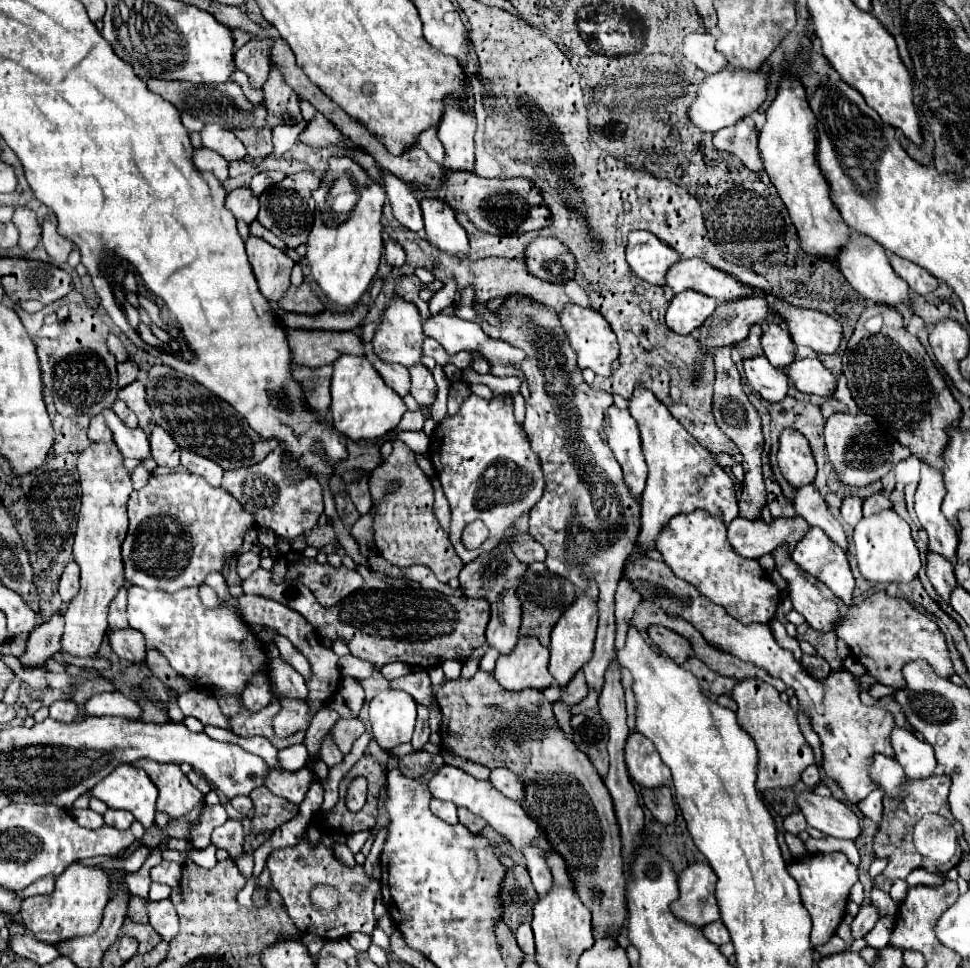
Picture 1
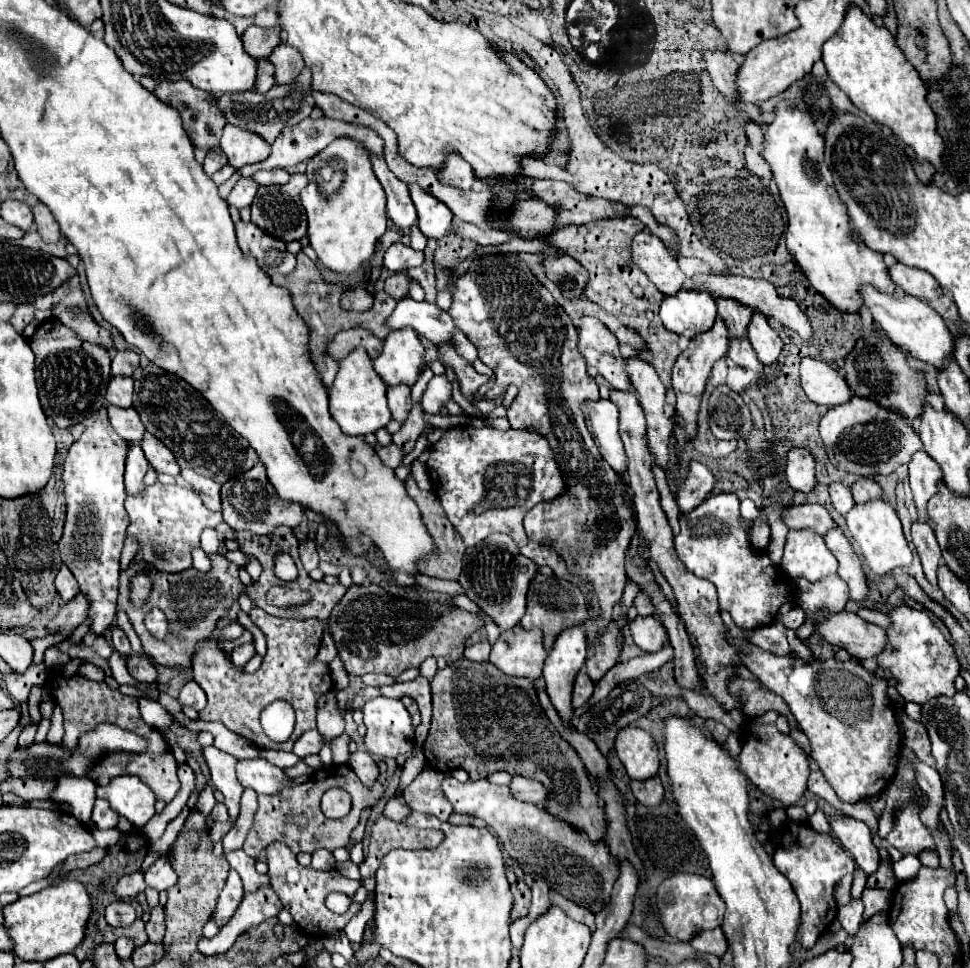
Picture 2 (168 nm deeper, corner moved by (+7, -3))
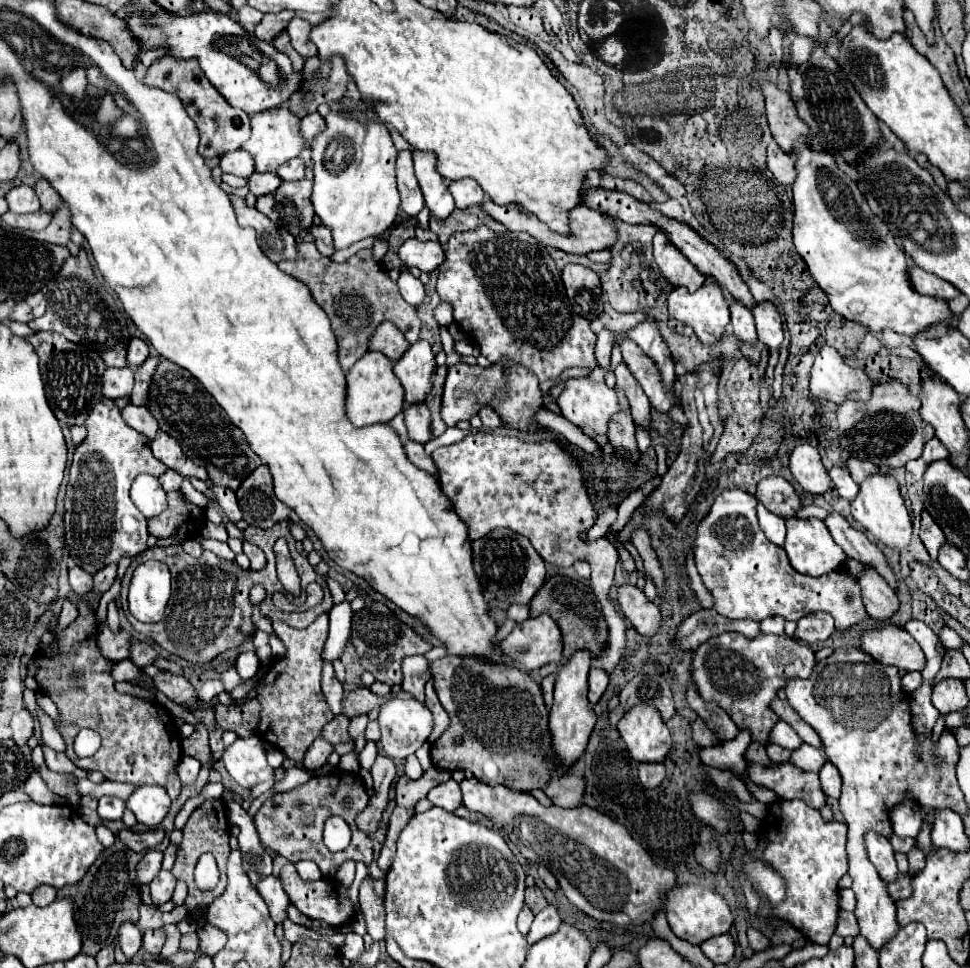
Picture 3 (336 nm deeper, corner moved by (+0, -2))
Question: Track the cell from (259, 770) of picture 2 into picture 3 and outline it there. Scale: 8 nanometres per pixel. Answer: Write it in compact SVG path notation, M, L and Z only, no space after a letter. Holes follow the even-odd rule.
M237 737L223 749L223 763L227 773L245 789L253 789L257 783L273 777L259 737Z

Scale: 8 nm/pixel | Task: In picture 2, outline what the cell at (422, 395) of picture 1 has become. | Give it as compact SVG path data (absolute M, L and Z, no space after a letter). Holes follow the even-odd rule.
M434 376L434 378L428 382L428 386L426 386L424 394L422 394L420 404L422 404L422 408L424 408L426 412L438 414L440 408L446 404L446 400L448 400L450 396L452 396L452 386L450 386L450 382L446 380L446 376Z

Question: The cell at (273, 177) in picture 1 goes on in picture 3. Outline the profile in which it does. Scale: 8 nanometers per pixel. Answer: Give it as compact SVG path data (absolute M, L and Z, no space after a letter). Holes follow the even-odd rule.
M295 157L295 159L287 161L287 163L283 163L283 167L279 167L279 173L277 175L283 181L297 181L297 179L303 179L305 177L303 175L303 169L305 169L303 159L301 157Z

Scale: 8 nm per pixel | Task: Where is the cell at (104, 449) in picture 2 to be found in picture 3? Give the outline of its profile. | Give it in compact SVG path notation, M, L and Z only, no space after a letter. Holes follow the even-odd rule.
M113 399L97 403L85 421L85 427L87 437L75 449L69 471L65 495L65 545L79 567L83 567L87 573L95 573L99 571L99 567L105 567L107 563L115 563L121 557L139 555L147 549L147 519L143 519L143 513L133 505L129 489L137 475L147 473L153 477L161 477L167 471L167 467L153 457L151 441L123 421L121 409L115 405Z

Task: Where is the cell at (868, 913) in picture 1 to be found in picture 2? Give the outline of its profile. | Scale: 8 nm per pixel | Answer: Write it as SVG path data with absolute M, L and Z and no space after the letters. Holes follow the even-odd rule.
M866 888L862 894L862 902L864 902L864 914L862 920L870 920L876 912L884 912L886 908L890 908L890 900L892 900L892 892L890 890L872 890ZM888 900L888 904L886 904Z

